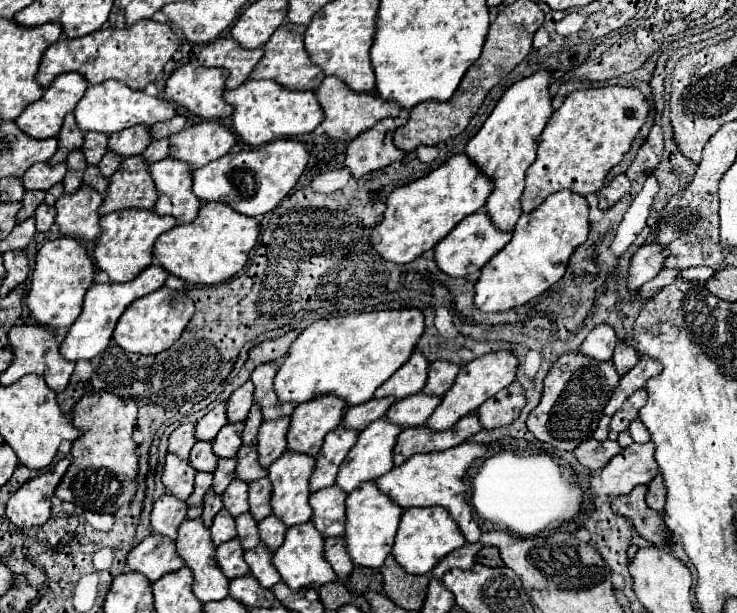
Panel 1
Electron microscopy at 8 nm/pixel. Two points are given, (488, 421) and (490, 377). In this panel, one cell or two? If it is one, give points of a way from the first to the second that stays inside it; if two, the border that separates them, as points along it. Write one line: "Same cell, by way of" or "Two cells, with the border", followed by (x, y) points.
Two cells, with the border (477, 411), (482, 404), (486, 403), (486, 400), (489, 400), (494, 394), (503, 390), (506, 386), (510, 386), (515, 381)

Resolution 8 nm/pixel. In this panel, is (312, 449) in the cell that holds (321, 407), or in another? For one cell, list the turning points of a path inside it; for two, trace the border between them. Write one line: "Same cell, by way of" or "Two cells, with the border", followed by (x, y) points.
Same cell, by way of (310, 434), (314, 449)

